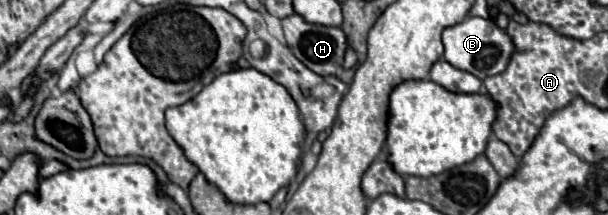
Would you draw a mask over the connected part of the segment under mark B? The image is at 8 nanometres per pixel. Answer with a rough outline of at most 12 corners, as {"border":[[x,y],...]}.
{"border":[[468,16],[442,34],[444,60],[480,80],[504,72],[512,42]]}

